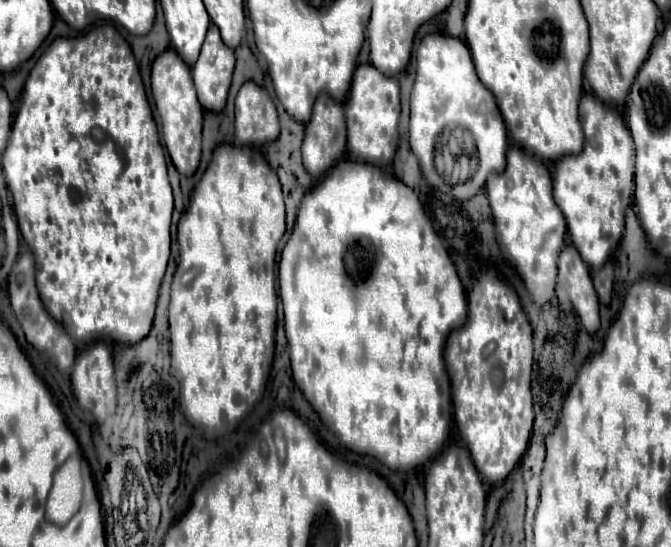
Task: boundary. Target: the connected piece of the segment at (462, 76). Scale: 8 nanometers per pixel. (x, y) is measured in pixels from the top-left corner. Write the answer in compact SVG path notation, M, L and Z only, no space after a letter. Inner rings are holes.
M428 34L422 38L416 52L416 82L410 94L410 146L416 154L424 178L438 190L452 194L458 200L466 200L474 196L480 188L484 188L490 172L502 172L506 166L506 150L508 150L508 132L504 118L496 106L494 96L476 76L472 56L468 46L446 34ZM448 126L460 126L468 130L476 142L476 158L478 170L464 184L448 184L444 176L434 166L436 158L436 138Z

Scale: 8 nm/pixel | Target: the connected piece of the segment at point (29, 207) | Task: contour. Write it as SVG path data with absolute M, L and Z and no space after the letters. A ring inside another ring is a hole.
M112 24L102 26L102 40L98 40L98 48L92 44L92 38L90 42L84 38L82 40L56 38L52 46L42 54L42 58L36 62L36 66L32 68L26 80L22 102L12 124L12 134L10 134L6 152L2 156L2 166L4 166L8 190L12 192L20 234L36 258L36 284L38 284L40 298L46 310L50 312L50 316L62 322L62 326L66 326L66 332L72 338L76 338L76 342L110 338L114 342L136 344L138 340L142 340L150 332L158 288L164 278L168 256L170 256L170 222L172 222L174 200L172 200L172 188L166 174L164 150L158 140L156 124L152 118L150 104L146 100L144 84L142 84L134 54Z

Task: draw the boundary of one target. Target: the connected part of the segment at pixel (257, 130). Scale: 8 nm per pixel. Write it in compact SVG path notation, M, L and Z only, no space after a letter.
M254 80L242 84L236 96L234 136L240 144L262 146L278 138L278 114L268 92Z

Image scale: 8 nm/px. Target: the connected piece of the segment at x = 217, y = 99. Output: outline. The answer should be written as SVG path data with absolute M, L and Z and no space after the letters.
M210 24L198 62L192 66L192 78L198 100L204 110L220 112L226 104L234 72L234 50L228 48L214 24Z

